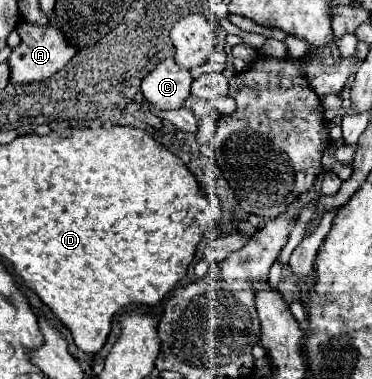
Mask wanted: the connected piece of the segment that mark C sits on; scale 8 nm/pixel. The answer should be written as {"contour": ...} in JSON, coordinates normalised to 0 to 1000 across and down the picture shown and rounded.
{"contour":[[[438,158],[406,195],[390,201],[379,243],[422,290],[492,285],[513,248],[513,190],[470,158]]]}

